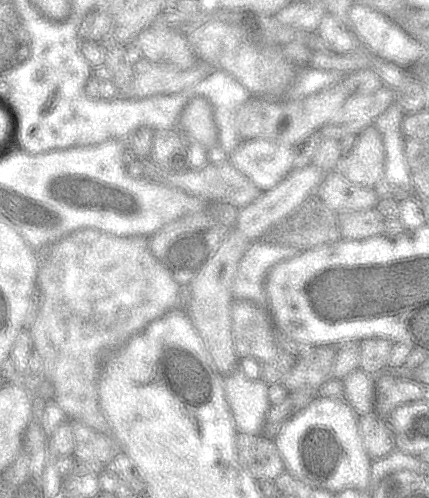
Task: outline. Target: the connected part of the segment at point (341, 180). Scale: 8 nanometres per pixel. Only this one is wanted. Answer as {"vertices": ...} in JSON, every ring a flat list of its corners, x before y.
{"vertices":[[338,170,327,173,316,195,337,214,374,209,380,199,373,187,355,184]]}

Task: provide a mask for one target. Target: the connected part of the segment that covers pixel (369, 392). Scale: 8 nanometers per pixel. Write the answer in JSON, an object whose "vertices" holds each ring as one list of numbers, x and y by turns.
{"vertices":[[360,368,342,379,348,402,359,417,374,413,376,379]]}

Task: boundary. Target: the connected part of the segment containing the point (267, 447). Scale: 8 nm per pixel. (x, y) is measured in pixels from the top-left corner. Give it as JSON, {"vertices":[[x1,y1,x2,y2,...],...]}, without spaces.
{"vertices":[[238,433,236,448,241,465,254,477,275,480,286,471,274,439]]}

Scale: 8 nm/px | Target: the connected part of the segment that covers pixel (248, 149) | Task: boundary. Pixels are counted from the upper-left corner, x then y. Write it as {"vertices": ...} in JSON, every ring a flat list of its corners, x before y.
{"vertices":[[255,138,243,141,228,159,265,192,277,186,292,171,293,146,272,139]]}

